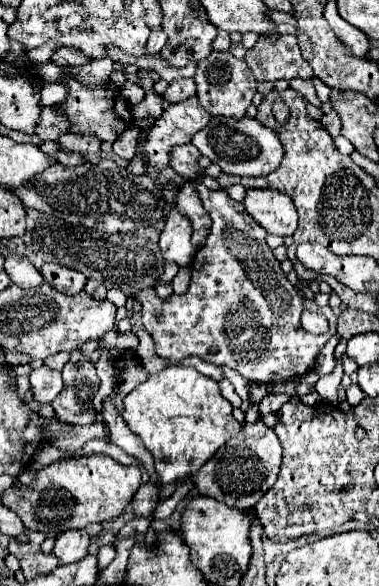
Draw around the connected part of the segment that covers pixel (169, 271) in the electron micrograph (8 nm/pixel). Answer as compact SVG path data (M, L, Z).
M167 261L165 263L164 272L162 273L162 276L160 276L160 278L154 284L154 288L156 288L158 285L162 283L171 282L172 279L176 276L178 270L179 270L178 264L176 264L173 261Z

